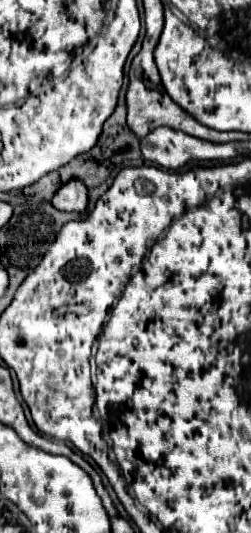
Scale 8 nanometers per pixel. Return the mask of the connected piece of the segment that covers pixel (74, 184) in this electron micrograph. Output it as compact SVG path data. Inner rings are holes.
M70 180L56 192L52 204L62 212L84 212L88 204L88 188L80 180Z

